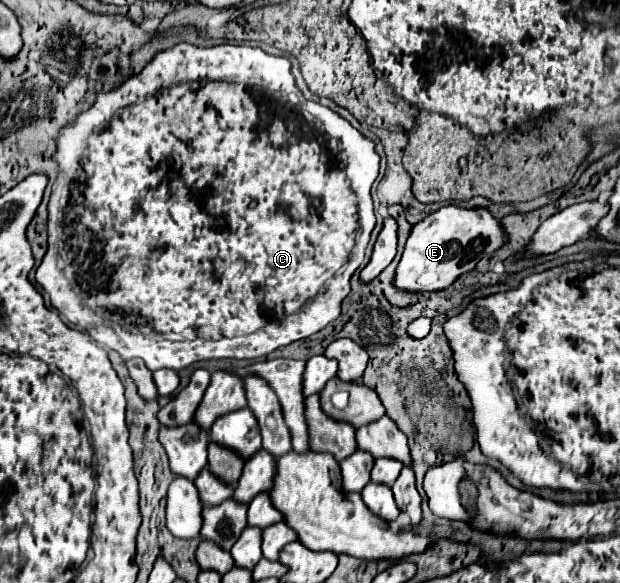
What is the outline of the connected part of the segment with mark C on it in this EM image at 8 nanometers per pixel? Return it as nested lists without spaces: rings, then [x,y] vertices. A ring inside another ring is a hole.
[[[178,43],[178,45],[170,47],[170,49],[164,49],[164,51],[156,53],[154,59],[140,73],[134,73],[122,85],[118,85],[118,87],[114,87],[114,89],[110,89],[106,93],[98,93],[96,101],[92,103],[92,107],[86,109],[86,111],[82,111],[72,123],[68,123],[60,131],[60,149],[56,149],[54,155],[56,155],[54,161],[58,163],[60,173],[56,177],[56,183],[52,185],[52,197],[50,197],[50,203],[48,203],[48,251],[46,251],[40,267],[36,269],[36,281],[48,293],[52,307],[60,307],[60,315],[66,317],[72,325],[84,329],[96,343],[104,345],[106,349],[118,351],[122,355],[122,359],[126,359],[126,361],[130,361],[130,359],[142,359],[150,371],[158,371],[162,367],[172,369],[172,371],[182,371],[182,369],[190,367],[192,363],[206,361],[206,359],[258,359],[258,357],[266,357],[268,353],[272,353],[278,347],[290,345],[292,341],[298,341],[298,339],[306,339],[312,333],[324,329],[330,321],[334,321],[340,315],[340,303],[350,293],[350,277],[352,277],[352,273],[364,261],[364,251],[366,251],[366,245],[370,241],[370,231],[372,231],[374,219],[376,219],[374,217],[371,187],[374,179],[378,177],[380,155],[374,149],[374,141],[368,139],[368,137],[364,137],[356,127],[352,127],[338,113],[334,115],[332,109],[308,101],[302,95],[302,91],[296,87],[296,81],[294,81],[294,75],[292,75],[292,65],[290,65],[288,57],[284,57],[284,55],[270,55],[270,53],[262,51],[260,47],[250,47],[250,45],[226,43],[226,45],[214,45],[214,47],[196,47],[192,43]],[[282,103],[284,103],[284,135],[282,135],[282,141],[280,141],[280,139],[272,139],[270,131],[276,129],[278,119],[282,117]],[[128,321],[142,321],[144,323],[142,333],[132,333],[132,337],[134,337],[134,349],[132,349],[132,341],[128,341]],[[226,337],[234,339],[234,347],[216,345],[220,339],[226,339]]]

